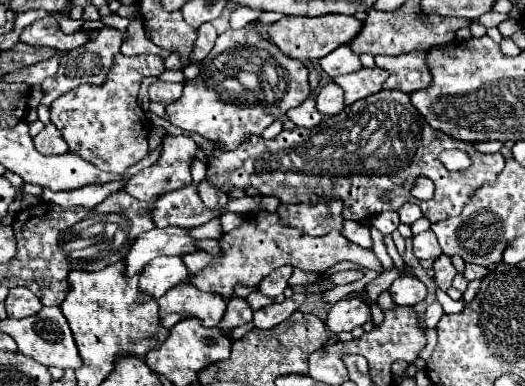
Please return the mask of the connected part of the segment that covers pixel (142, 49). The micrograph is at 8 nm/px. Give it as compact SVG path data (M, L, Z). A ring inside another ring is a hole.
M134 21L130 27L128 27L128 39L126 43L122 43L122 53L124 55L140 55L140 53L160 53L164 55L164 59L170 55L170 51L154 45L148 37L146 37L146 31L144 31L144 25L140 21Z

